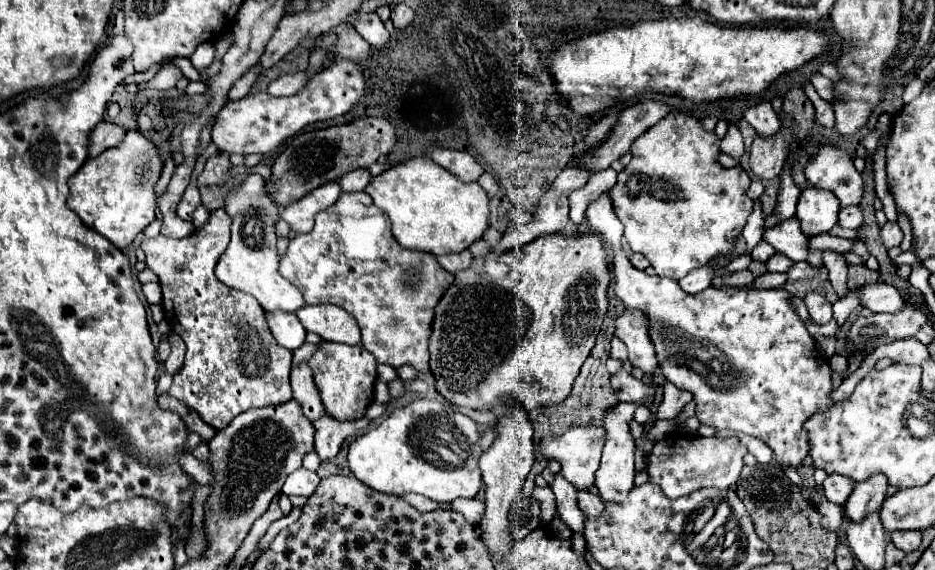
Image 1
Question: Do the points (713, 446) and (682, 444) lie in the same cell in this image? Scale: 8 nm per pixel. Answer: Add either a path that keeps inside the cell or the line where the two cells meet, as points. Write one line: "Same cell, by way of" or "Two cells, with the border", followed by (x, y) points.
Same cell, by way of (699, 457)

